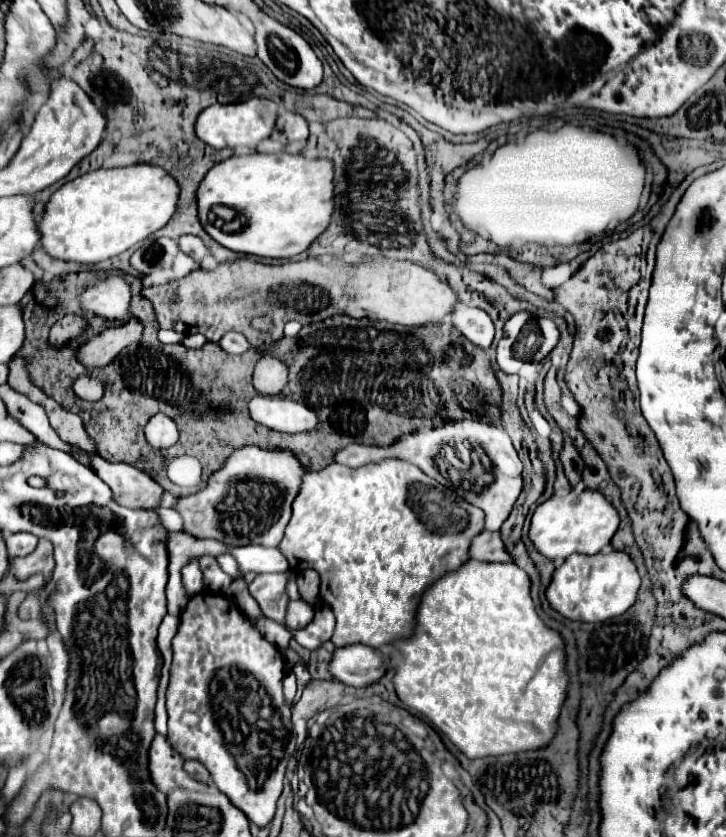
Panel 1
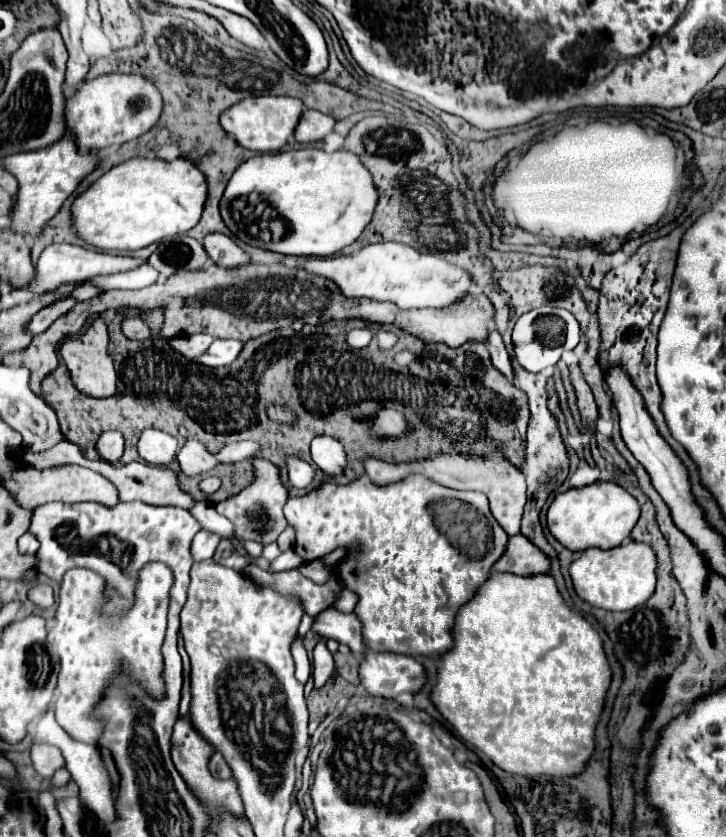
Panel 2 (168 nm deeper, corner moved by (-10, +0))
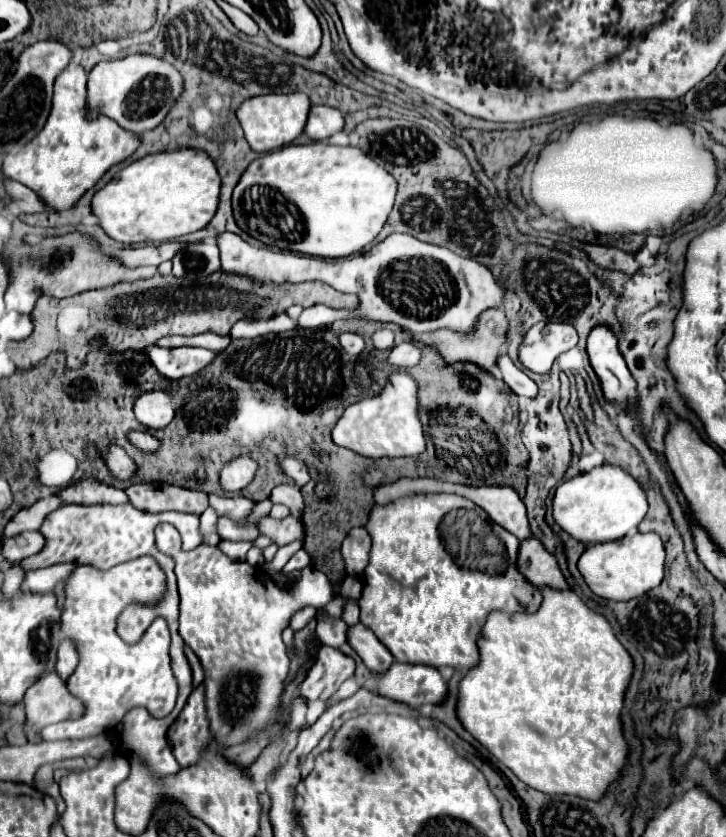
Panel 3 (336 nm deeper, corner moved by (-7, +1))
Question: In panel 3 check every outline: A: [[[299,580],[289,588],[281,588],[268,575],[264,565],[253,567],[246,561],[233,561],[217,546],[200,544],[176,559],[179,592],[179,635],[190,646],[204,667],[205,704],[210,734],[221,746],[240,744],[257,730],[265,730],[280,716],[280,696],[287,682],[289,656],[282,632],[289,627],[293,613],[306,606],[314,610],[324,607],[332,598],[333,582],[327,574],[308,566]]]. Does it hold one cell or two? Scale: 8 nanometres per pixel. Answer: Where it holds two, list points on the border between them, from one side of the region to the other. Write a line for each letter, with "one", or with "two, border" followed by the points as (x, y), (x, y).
A: one

